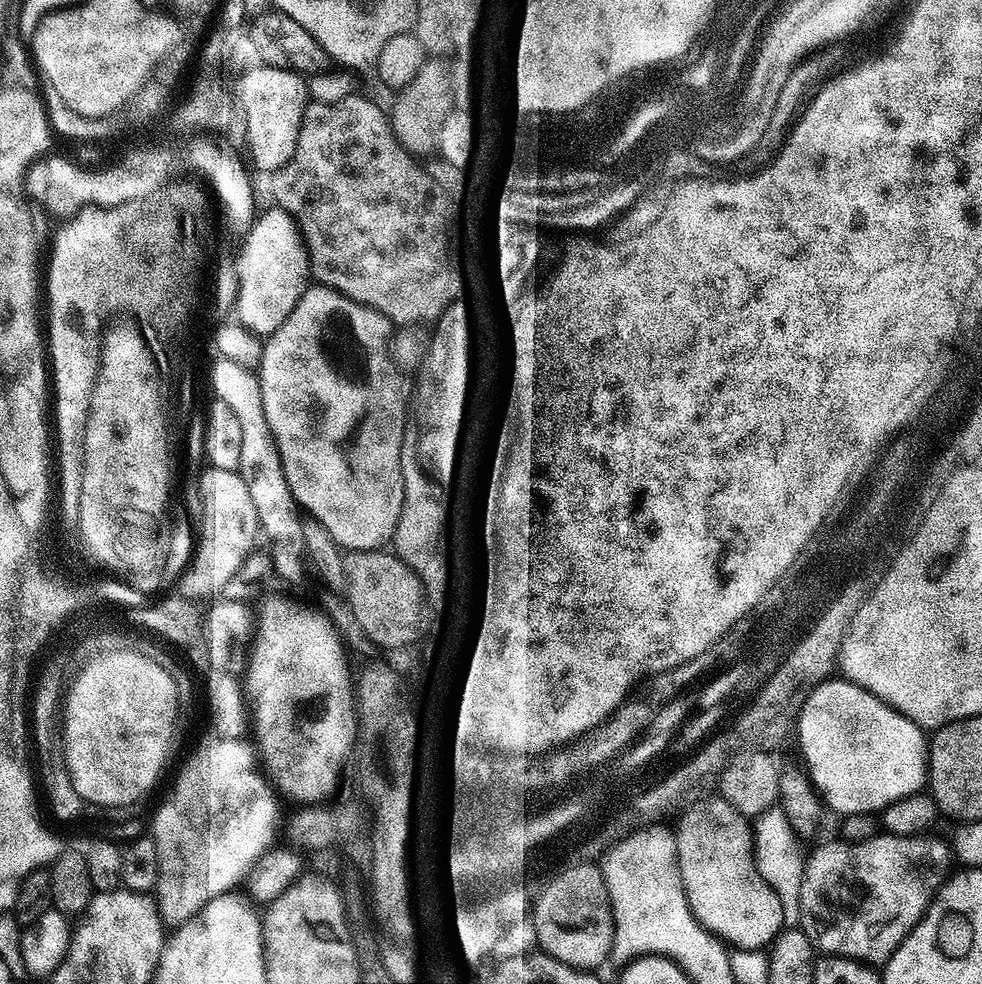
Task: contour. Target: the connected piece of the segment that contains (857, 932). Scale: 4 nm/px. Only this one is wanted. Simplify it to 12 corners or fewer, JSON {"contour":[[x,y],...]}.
{"contour":[[837,838],[803,865],[821,953],[883,965],[948,879],[944,840]]}

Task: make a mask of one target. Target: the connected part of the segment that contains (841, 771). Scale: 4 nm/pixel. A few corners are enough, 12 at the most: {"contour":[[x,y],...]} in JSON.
{"contour":[[847,678],[804,698],[800,752],[833,813],[927,785],[925,729]]}

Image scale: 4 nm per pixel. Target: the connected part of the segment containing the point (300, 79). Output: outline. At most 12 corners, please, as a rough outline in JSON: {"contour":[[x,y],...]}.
{"contour":[[255,67],[234,104],[254,167],[268,174],[294,154],[310,97],[305,77]]}

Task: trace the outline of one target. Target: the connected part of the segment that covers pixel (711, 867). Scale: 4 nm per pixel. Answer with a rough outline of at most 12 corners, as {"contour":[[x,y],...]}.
{"contour":[[732,803],[699,833],[691,895],[703,927],[767,949],[784,904],[758,867]]}

